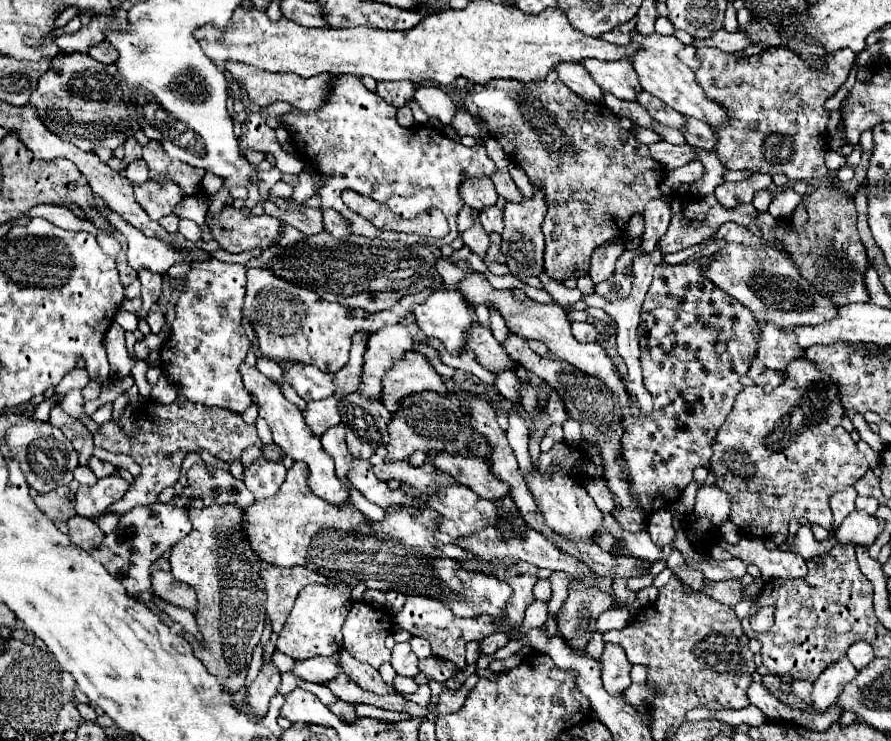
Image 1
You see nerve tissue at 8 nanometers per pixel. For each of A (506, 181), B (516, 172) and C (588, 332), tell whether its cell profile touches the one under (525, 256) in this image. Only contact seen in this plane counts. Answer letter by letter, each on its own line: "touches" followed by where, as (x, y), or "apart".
A: touches (515, 202)
B: touches (531, 196)
C: apart

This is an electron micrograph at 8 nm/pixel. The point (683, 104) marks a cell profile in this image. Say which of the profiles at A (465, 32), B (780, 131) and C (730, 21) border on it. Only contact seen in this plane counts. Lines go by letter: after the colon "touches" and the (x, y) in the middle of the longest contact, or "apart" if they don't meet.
A: touches (637, 49)
B: touches (714, 101)
C: apart

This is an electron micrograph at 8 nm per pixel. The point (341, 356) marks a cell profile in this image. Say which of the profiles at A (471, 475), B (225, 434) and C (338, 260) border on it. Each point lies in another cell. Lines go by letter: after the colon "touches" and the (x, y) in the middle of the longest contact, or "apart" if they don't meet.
A: apart
B: apart
C: touches (307, 288)

